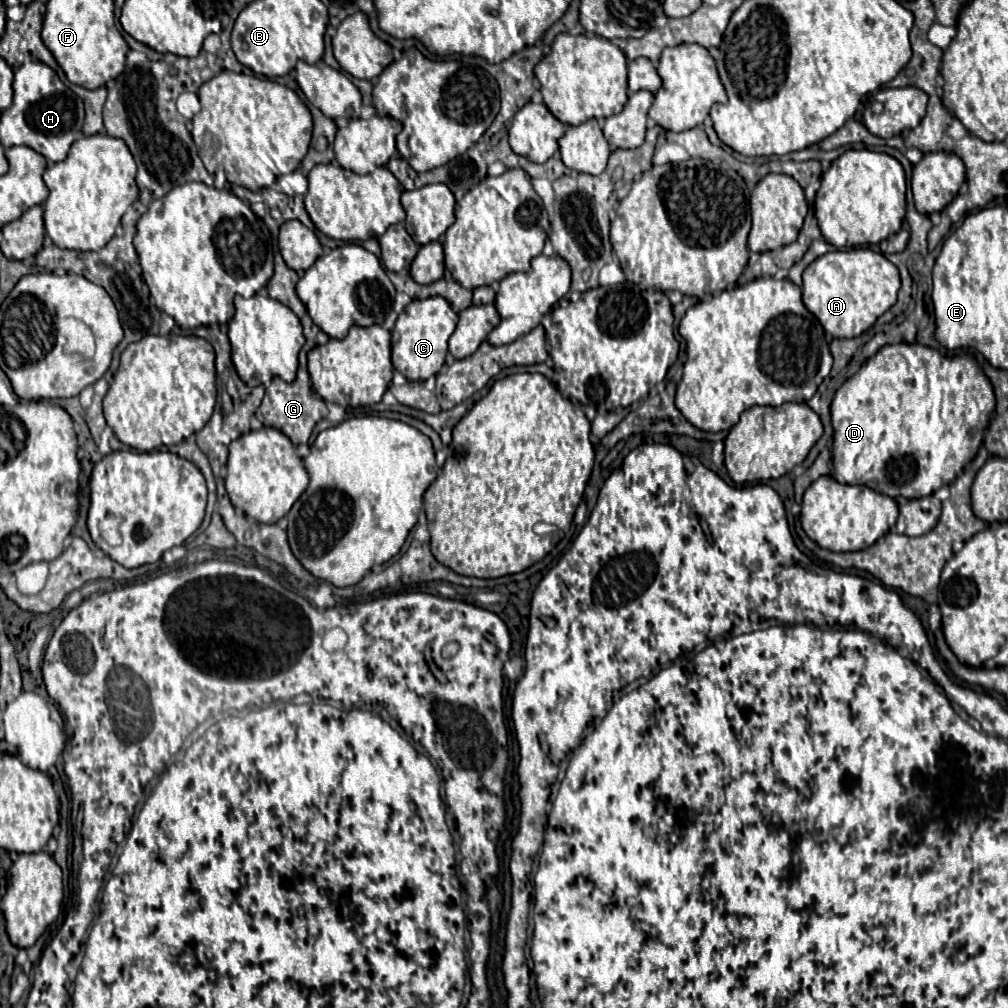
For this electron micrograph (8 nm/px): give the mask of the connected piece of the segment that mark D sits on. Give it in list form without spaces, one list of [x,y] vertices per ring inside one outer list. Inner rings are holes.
[[[890,344],[884,346],[876,356],[868,358],[862,368],[848,378],[834,394],[834,400],[831,403],[831,423],[834,428],[834,446],[832,446],[832,463],[833,476],[841,484],[864,484],[880,494],[886,494],[890,498],[924,498],[934,494],[936,490],[940,490],[942,486],[948,486],[956,474],[962,472],[962,468],[976,456],[984,432],[992,420],[992,416],[996,416],[996,396],[992,392],[992,382],[988,380],[988,376],[984,374],[980,362],[972,356],[972,354],[960,354],[960,356],[942,356],[938,350],[930,348],[930,346],[920,346],[920,344]]]

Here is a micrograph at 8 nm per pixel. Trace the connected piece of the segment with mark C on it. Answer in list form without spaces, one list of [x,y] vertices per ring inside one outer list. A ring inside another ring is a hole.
[[[442,296],[412,300],[398,316],[392,330],[392,364],[408,380],[428,380],[438,374],[446,362],[448,340],[456,330],[458,316]]]

